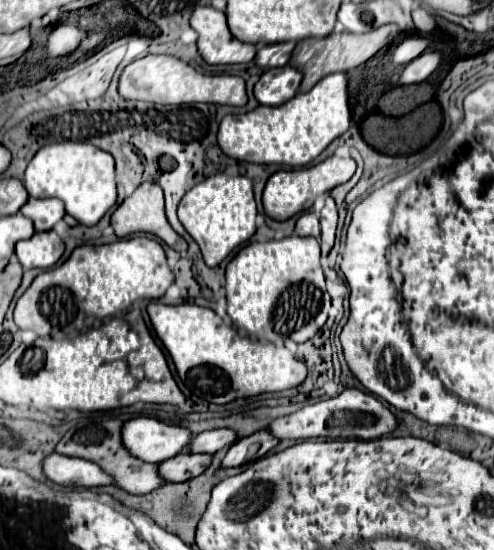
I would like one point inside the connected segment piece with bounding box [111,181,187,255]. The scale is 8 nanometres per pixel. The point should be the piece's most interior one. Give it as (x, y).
(143, 212)

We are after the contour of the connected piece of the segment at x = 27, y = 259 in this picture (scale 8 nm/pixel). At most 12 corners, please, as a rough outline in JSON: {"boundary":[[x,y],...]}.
{"boundary":[[55,231],[19,241],[15,253],[23,269],[49,269],[65,243]]}

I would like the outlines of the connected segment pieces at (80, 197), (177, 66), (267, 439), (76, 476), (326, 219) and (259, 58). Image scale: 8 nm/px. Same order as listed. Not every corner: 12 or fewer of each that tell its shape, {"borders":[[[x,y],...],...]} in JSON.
{"borders":[[[91,143],[41,147],[31,197],[57,197],[83,225],[117,201],[115,161]],[[147,55],[119,77],[123,99],[243,107],[245,81]],[[269,431],[243,437],[223,467],[243,467],[265,457],[279,439]],[[47,457],[45,475],[59,485],[115,485],[97,463]],[[331,195],[321,209],[321,253],[335,243],[337,205]],[[295,43],[265,45],[257,51],[259,67],[283,67],[289,63]]]}

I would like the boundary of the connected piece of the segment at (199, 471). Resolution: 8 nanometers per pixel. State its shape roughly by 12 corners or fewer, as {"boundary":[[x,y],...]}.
{"boundary":[[185,451],[167,459],[163,475],[187,481],[203,475],[213,455]]}

